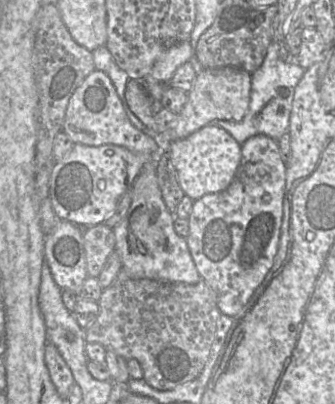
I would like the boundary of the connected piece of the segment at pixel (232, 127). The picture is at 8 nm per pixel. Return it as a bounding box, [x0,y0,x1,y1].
[209,41,305,145]

